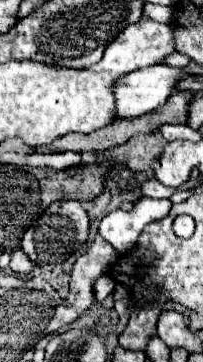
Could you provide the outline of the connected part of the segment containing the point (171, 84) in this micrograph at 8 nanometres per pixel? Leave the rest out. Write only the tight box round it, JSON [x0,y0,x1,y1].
[115,65,183,119]

